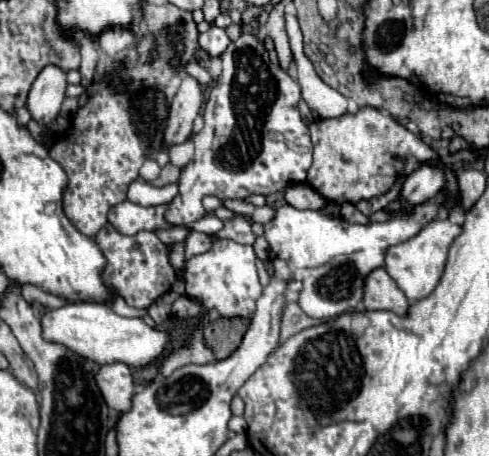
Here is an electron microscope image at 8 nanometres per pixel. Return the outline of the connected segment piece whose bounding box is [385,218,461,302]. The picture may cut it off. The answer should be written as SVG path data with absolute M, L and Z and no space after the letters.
M435 218L415 238L387 248L385 270L397 282L397 286L403 290L403 294L407 296L409 302L417 302L417 300L425 298L437 286L437 282L443 274L443 268L445 268L447 250L451 246L451 242L459 236L459 232L461 232L461 226L451 224L447 218Z

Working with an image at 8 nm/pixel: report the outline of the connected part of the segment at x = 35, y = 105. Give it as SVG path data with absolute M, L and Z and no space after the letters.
M45 66L33 82L27 98L29 114L41 126L47 126L59 116L61 102L65 98L65 72L59 66Z

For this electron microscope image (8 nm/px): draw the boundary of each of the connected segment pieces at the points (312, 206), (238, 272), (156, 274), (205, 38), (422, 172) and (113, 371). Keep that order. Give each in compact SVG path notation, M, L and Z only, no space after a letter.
M305 182L289 186L285 192L285 200L287 200L287 204L291 204L299 210L321 210L327 204L325 198L319 192L311 190Z
M205 252L201 256L191 256L185 260L185 294L199 300L207 310L215 308L221 316L251 318L255 312L255 302L263 288L259 284L255 252Z
M105 224L95 236L95 242L107 258L107 266L103 272L107 288L113 294L121 296L133 308L149 308L175 282L175 272L167 258L169 248L153 232L143 230L133 236L123 236L111 224Z
M215 24L207 32L199 34L199 46L201 46L201 50L205 50L213 58L221 56L223 50L229 46L229 42L231 40L229 40L227 32L223 28L217 28Z
M423 164L419 170L409 174L403 184L401 198L411 206L433 198L445 186L445 172L439 164Z
M113 362L107 366L99 366L99 370L95 372L95 382L109 408L117 410L119 414L131 408L133 378L127 364Z

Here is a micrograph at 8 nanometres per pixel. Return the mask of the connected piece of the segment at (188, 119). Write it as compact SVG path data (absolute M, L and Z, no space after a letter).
M187 74L171 102L171 114L165 130L167 144L181 144L193 134L193 120L197 118L201 104L203 104L201 84Z

